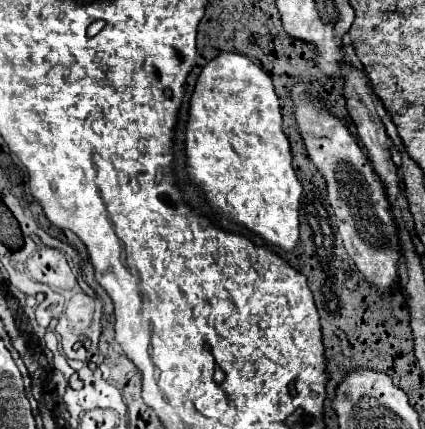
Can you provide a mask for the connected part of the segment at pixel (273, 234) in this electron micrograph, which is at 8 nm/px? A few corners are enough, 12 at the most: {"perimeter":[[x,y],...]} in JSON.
{"perimeter":[[197,77],[185,167],[217,217],[293,251],[303,187],[271,77]]}

